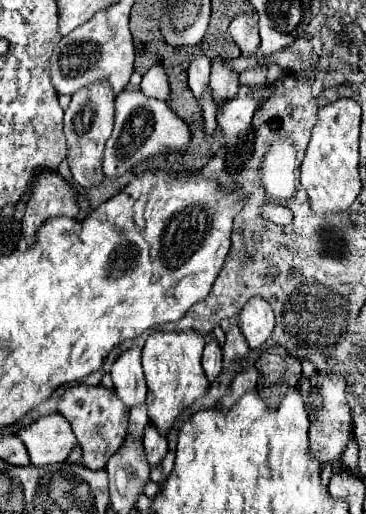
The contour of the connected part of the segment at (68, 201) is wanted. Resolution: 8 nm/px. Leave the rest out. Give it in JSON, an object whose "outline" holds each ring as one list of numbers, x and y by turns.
{"outline":[[43,170,33,180,31,198,27,202,27,210,23,216,23,238,31,248,35,244,37,230,55,216,77,218,77,194,71,184,61,178,59,172]]}

